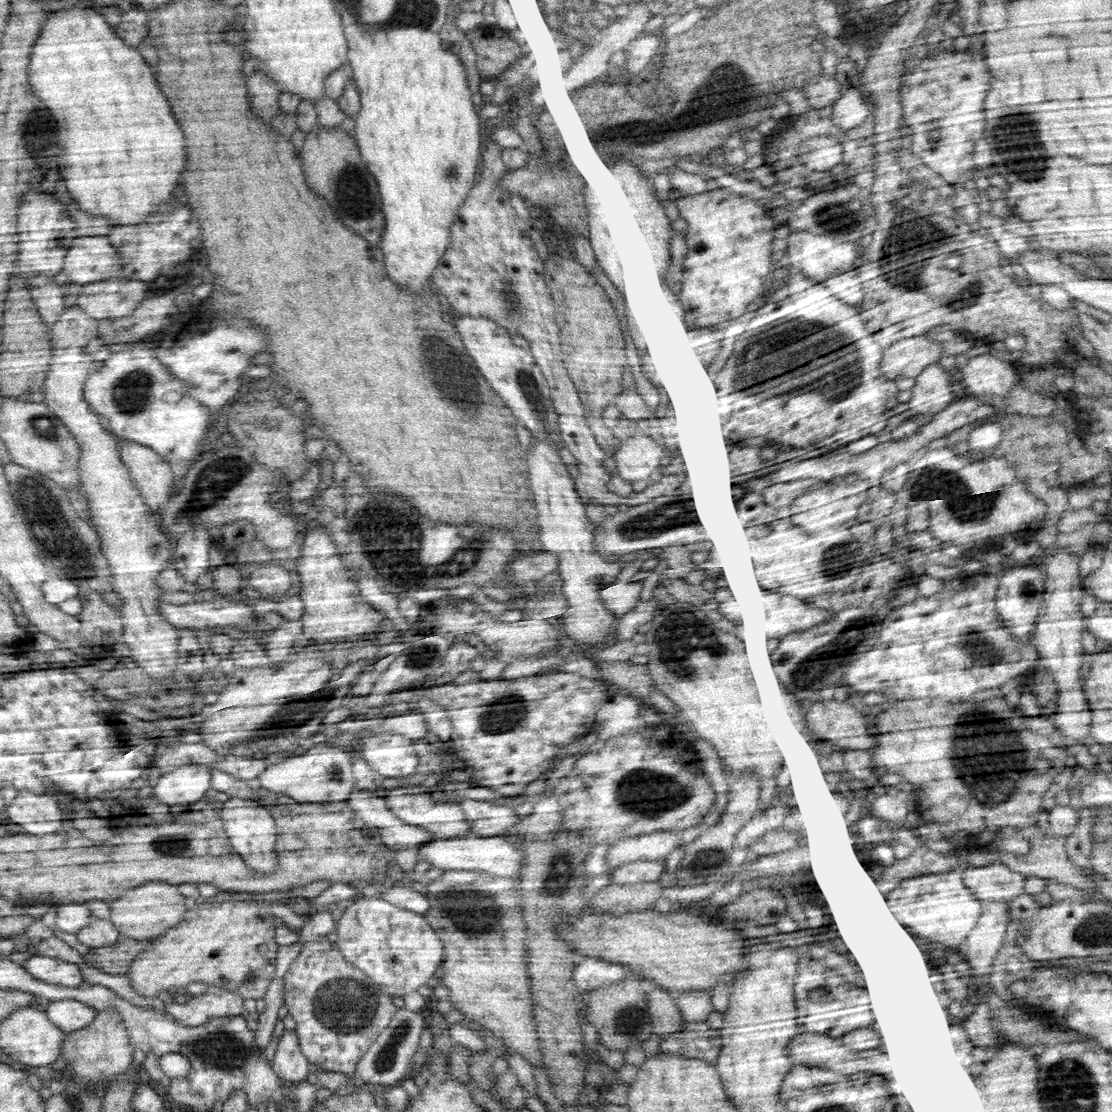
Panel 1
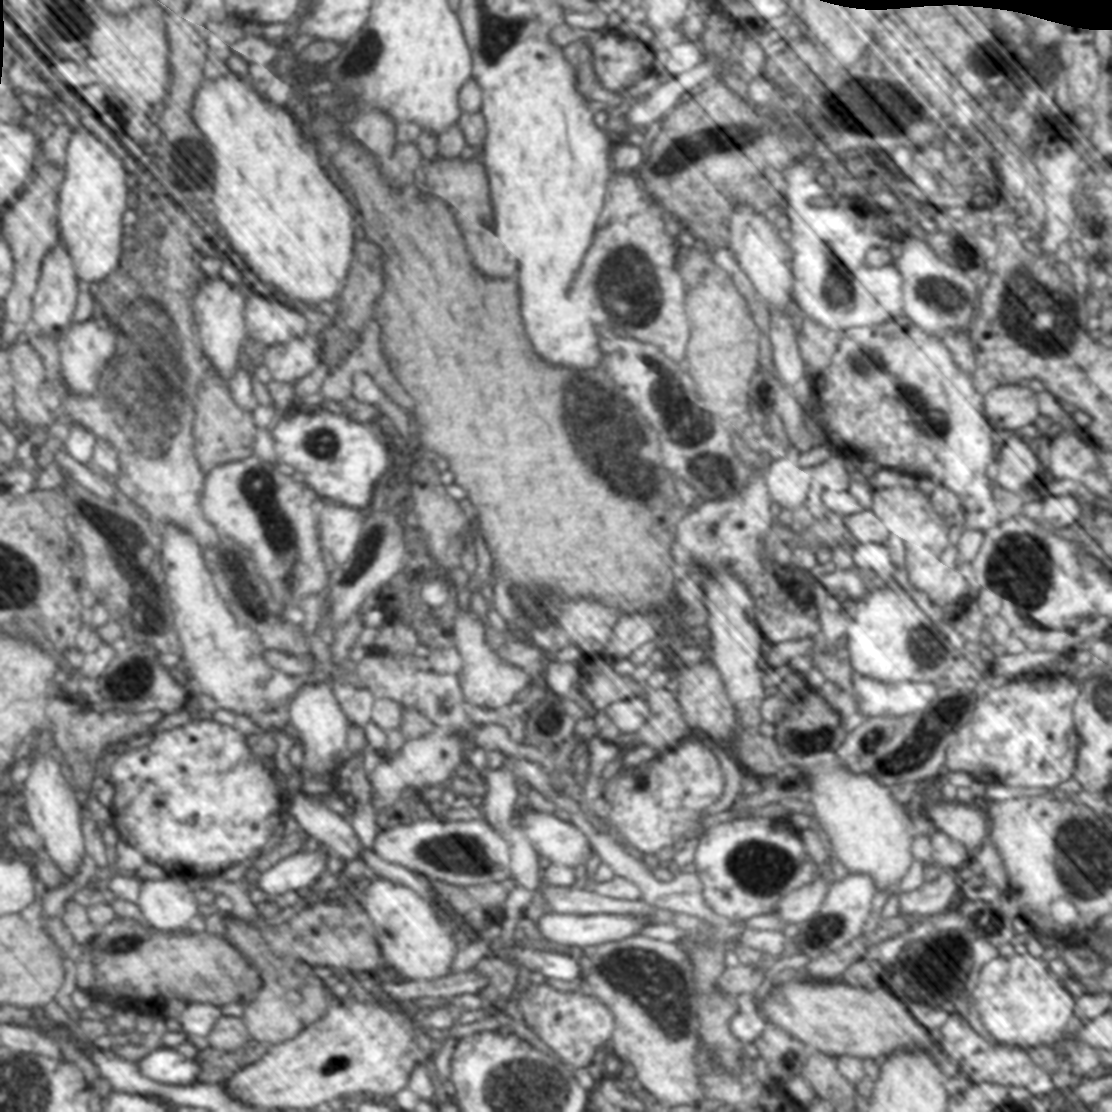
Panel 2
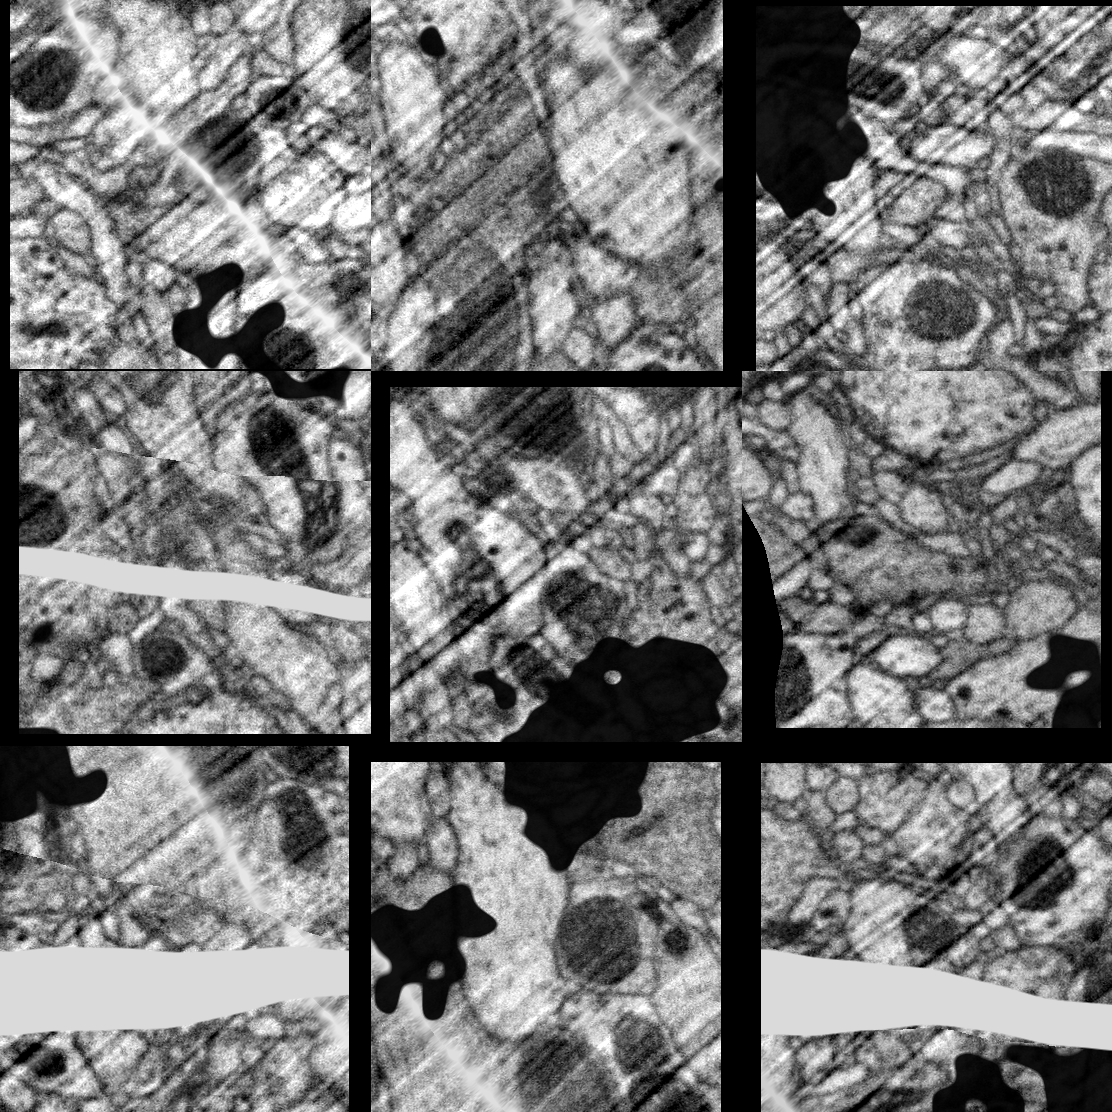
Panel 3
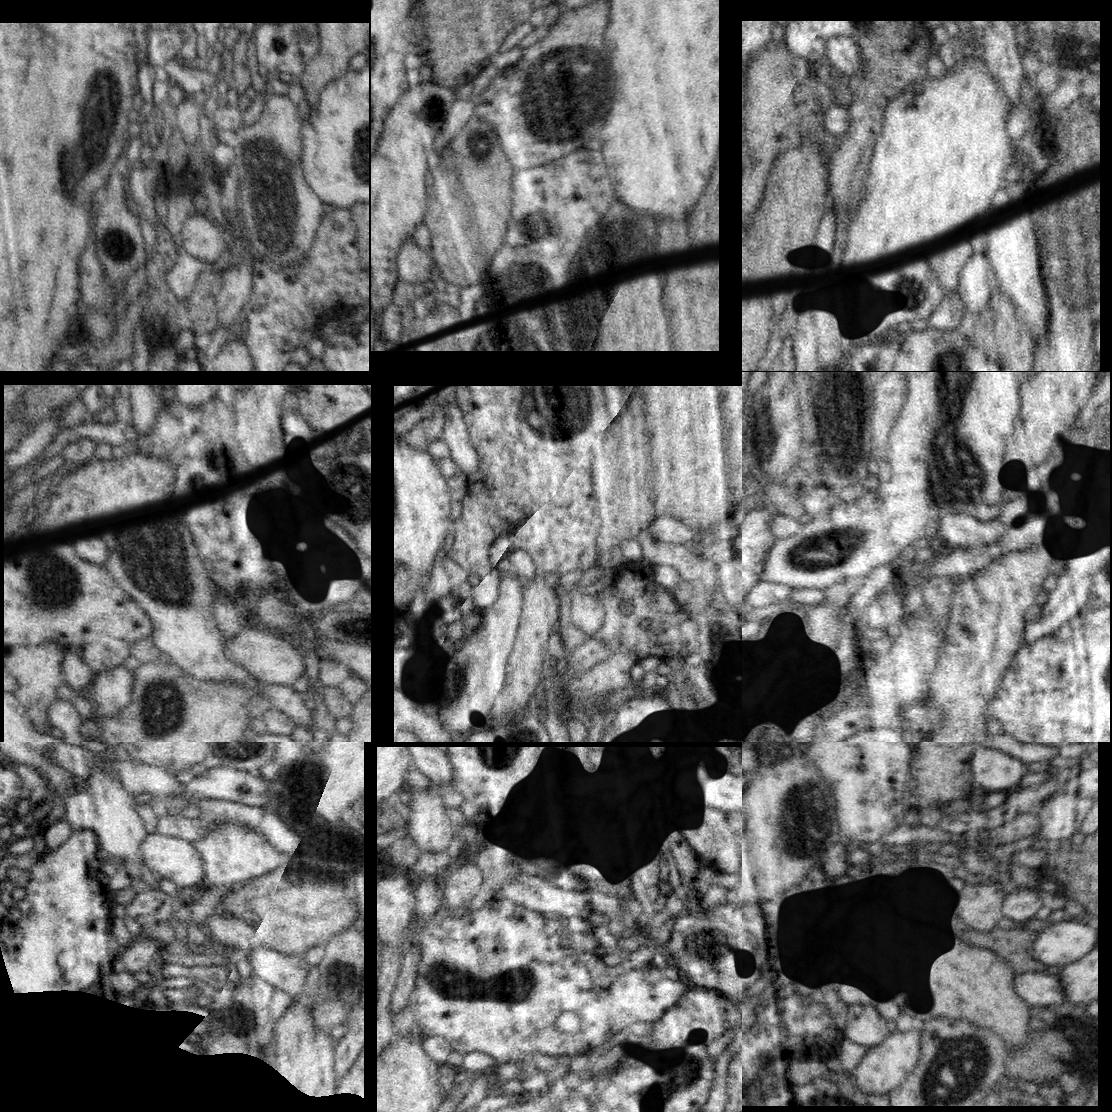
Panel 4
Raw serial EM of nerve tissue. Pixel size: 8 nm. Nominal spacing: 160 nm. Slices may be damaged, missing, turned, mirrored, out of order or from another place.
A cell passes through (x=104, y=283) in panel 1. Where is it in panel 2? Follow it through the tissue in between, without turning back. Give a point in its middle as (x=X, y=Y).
(x=289, y=363)

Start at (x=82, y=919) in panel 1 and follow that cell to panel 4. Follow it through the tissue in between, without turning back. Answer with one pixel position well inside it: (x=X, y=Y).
(x=1022, y=905)

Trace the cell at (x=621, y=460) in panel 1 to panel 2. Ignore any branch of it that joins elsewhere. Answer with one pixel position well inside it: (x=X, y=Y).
(x=789, y=480)

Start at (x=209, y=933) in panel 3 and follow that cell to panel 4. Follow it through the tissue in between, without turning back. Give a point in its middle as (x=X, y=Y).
(x=664, y=529)

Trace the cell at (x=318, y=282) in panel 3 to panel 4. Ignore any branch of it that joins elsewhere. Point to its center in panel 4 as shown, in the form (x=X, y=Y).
(x=232, y=931)

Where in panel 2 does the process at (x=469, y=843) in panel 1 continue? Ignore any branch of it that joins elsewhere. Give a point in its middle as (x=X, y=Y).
(x=571, y=930)

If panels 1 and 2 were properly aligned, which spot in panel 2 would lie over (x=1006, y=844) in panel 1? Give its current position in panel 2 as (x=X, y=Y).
(x=1099, y=927)

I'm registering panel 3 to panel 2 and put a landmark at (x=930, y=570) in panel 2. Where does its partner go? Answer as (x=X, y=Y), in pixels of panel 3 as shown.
(x=923, y=839)

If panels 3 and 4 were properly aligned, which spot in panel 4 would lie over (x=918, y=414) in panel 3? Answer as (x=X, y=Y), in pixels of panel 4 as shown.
(x=1099, y=702)

